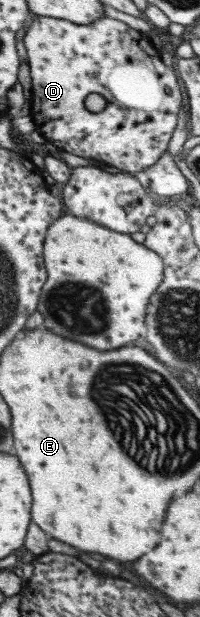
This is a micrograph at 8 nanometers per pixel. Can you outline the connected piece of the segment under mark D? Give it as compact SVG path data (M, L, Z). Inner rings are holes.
M34 17L28 20L28 24L21 32L19 38L22 40L25 52L26 61L30 75L30 109L28 114L32 118L33 124L41 132L44 141L52 148L62 150L81 156L82 158L98 160L104 162L108 166L114 166L118 170L123 170L126 173L135 173L152 166L167 150L167 144L174 132L176 122L178 122L178 108L182 102L182 94L180 94L180 86L178 86L177 76L175 75L174 67L165 66L160 58L159 50L154 48L150 38L146 34L142 34L116 19L104 17L90 22L90 24L74 24L68 20L55 19L50 17ZM88 94L100 94L104 98L106 105L100 112L90 112L84 107L84 98Z

